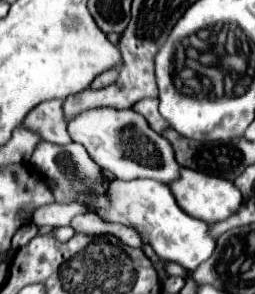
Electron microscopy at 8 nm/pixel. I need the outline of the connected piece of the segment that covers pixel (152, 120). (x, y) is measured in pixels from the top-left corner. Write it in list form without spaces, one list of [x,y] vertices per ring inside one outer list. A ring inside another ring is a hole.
[[[142,99],[140,103],[134,105],[134,109],[148,119],[150,127],[152,127],[156,133],[162,133],[162,131],[166,131],[166,129],[170,127],[168,121],[162,119],[162,115],[160,115],[160,111],[158,111],[158,99]]]

